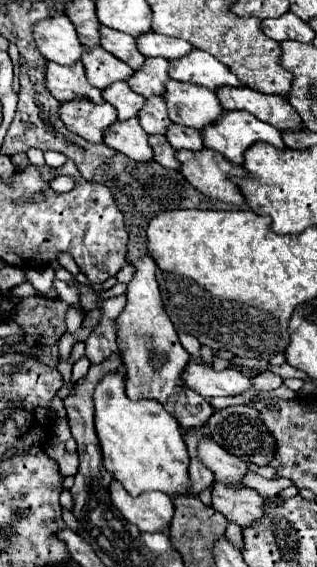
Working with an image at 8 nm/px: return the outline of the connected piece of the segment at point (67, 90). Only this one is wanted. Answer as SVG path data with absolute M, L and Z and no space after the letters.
M47 61L45 81L47 81L49 93L57 101L69 101L69 99L75 99L75 97L87 97L93 103L101 103L103 101L101 91L87 81L81 61L73 63L71 67Z

